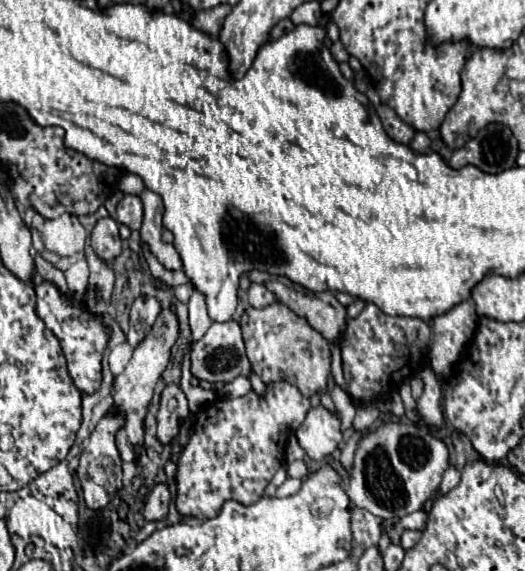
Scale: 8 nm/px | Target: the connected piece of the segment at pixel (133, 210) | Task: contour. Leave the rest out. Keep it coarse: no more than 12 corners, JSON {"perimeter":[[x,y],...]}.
{"perimeter":[[125,195],[117,205],[117,221],[139,231],[143,203]]}

